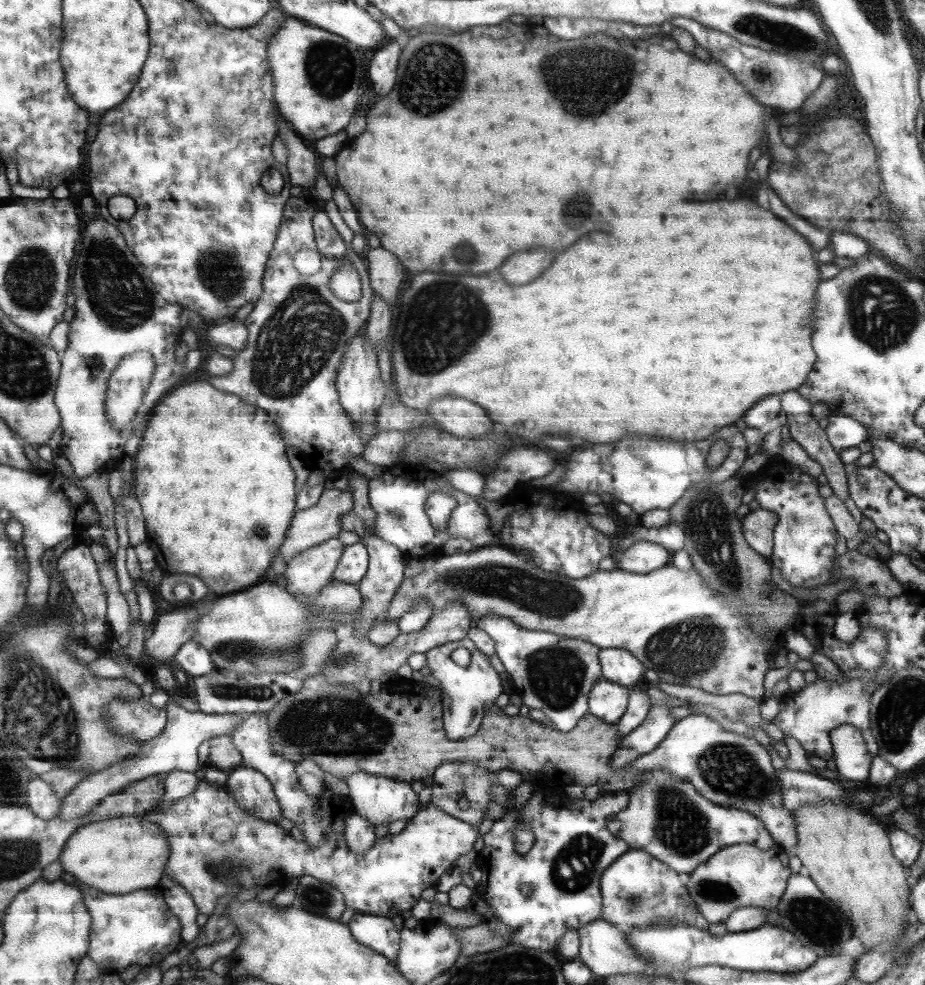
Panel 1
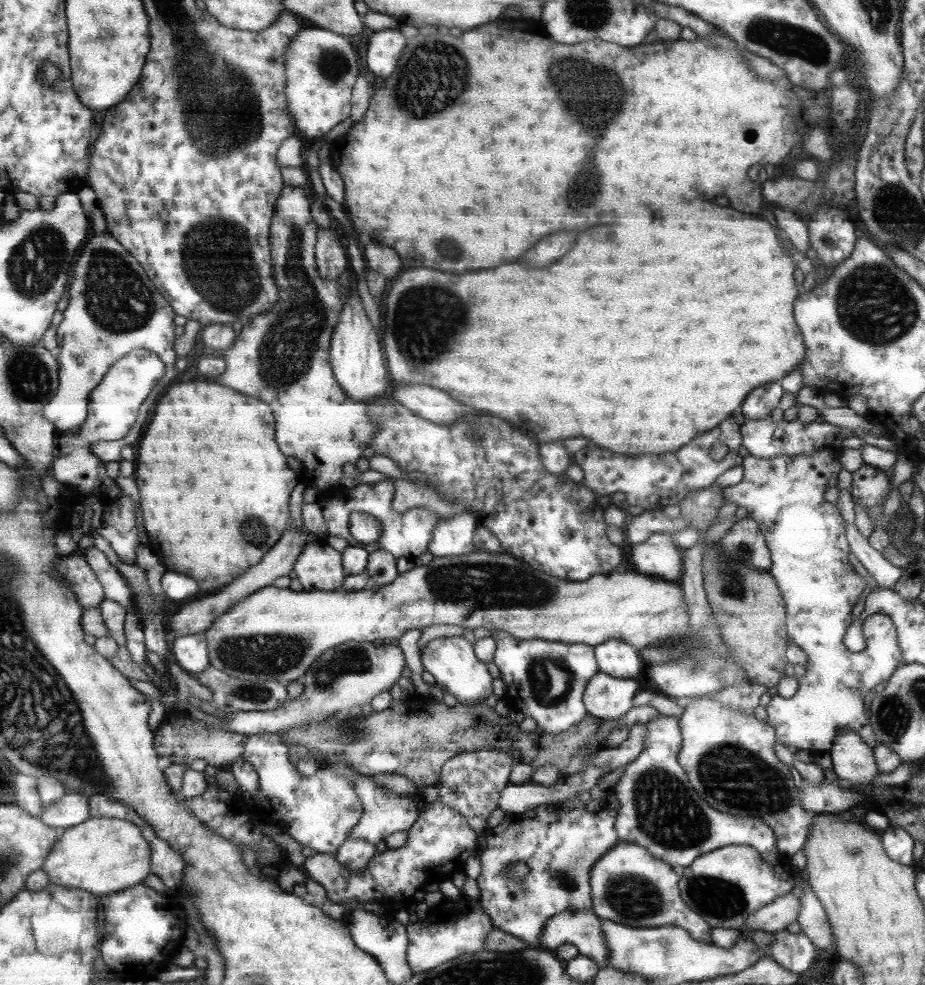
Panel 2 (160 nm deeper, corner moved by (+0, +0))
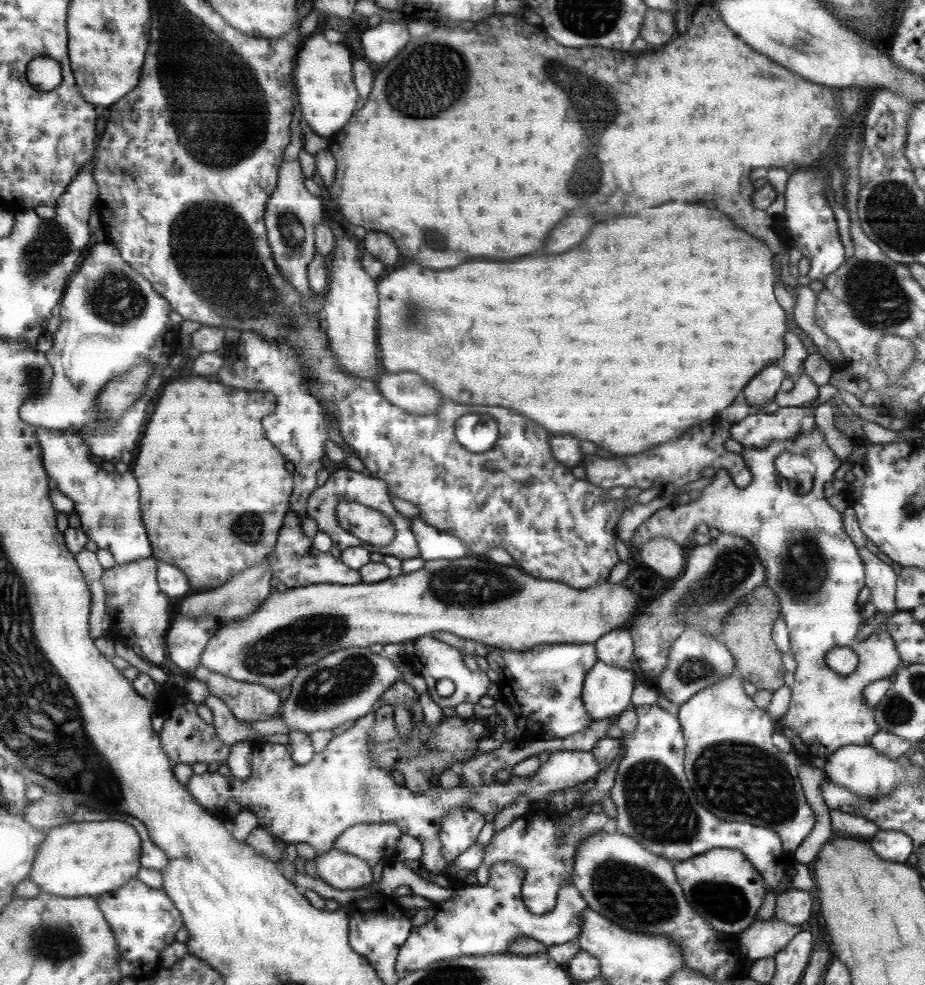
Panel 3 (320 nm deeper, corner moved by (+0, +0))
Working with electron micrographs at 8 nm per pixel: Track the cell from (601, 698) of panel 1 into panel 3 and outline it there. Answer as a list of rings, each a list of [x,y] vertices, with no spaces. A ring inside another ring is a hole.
[[[597,660],[587,671],[582,686],[582,704],[591,721],[618,716],[630,706],[635,688],[632,671]]]

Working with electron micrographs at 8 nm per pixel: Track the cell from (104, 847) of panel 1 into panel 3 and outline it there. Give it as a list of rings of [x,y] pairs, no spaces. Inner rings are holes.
[[[110,819],[69,822],[48,833],[28,876],[43,892],[67,898],[96,897],[125,886],[142,867],[142,837],[132,824]]]

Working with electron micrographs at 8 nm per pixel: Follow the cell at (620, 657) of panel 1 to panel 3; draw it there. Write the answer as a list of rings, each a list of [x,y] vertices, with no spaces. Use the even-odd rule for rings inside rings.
[[[627,628],[615,629],[594,642],[598,660],[611,666],[629,668],[632,660],[633,647],[630,631]]]

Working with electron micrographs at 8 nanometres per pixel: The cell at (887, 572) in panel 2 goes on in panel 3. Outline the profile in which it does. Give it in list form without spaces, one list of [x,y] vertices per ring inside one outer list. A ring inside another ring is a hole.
[[[863,546],[859,549],[859,556],[866,564],[866,585],[870,590],[871,604],[876,612],[890,616],[896,610],[894,603],[896,574],[889,565],[885,565]]]

